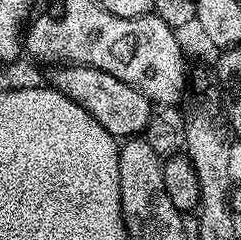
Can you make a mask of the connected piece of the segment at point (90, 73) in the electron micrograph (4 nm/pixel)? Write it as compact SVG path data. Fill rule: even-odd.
M60 65L50 70L50 88L61 91L77 107L85 107L105 131L109 131L116 139L135 139L146 130L153 116L153 102L140 89L134 89L129 83L121 83L113 75L100 69L84 65Z

